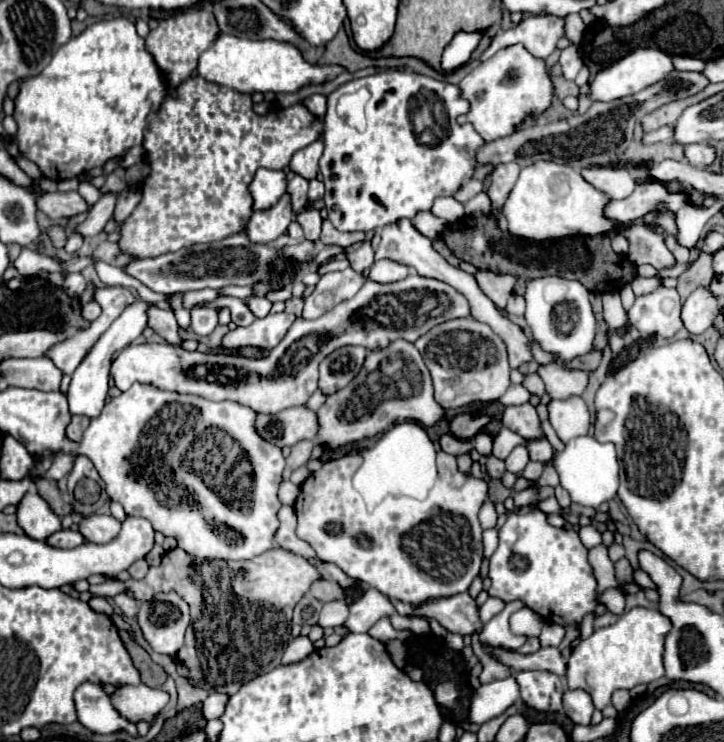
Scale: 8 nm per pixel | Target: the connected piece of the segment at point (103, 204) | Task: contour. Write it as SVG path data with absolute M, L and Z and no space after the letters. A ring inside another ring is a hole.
M105 193L85 215L85 221L81 225L77 225L77 231L83 237L93 237L97 233L103 231L103 227L107 225L109 219L113 219L113 211L115 211L115 203L117 203L117 193Z

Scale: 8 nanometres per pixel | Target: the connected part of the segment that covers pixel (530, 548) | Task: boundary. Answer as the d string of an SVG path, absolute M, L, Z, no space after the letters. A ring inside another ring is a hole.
M537 507L529 513L509 513L505 525L499 529L499 547L491 555L489 565L489 595L499 597L505 603L521 599L529 609L533 609L537 615L541 615L549 623L557 623L563 627L581 625L583 617L587 613L595 613L603 607L599 603L597 595L597 579L593 575L593 569L587 561L587 549L581 543L575 529L557 529L549 525L547 515Z

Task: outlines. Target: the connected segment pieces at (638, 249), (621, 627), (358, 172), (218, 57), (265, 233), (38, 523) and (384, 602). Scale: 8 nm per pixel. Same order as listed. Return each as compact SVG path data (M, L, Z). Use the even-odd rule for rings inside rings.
M641 223L631 227L629 243L631 243L631 247L629 247L627 257L635 265L649 263L655 269L665 269L665 267L673 267L677 263L675 255L665 245L665 235L653 231Z
M635 607L629 613L623 613L617 623L597 629L591 637L573 647L565 673L569 689L585 689L591 695L593 705L603 709L611 703L613 691L633 689L635 685L651 683L663 677L665 669L661 657L669 629L671 621L657 609Z
M383 71L363 79L353 79L329 93L327 113L323 117L325 151L319 161L321 177L325 183L323 199L327 205L329 221L339 231L367 233L403 217L413 219L417 211L431 209L435 197L457 193L457 189L467 179L471 179L475 167L475 151L483 145L483 139L473 129L473 125L457 123L457 115L467 111L469 103L459 97L457 85L409 71ZM423 127L427 127L429 133L435 131L435 139L421 139L419 129Z
M221 35L209 51L199 57L197 73L213 83L231 87L241 93L293 93L307 83L325 83L335 79L343 73L341 67L327 67L327 65L311 65L303 59L301 51L291 43L281 43L273 39L253 41L253 39L239 39L233 35Z
M287 193L279 199L279 203L267 211L255 211L251 215L247 237L253 243L271 243L279 235L283 235L289 227L289 223L295 219L291 211L291 199L287 199Z
M29 489L17 503L17 521L31 539L47 539L61 529L61 519L47 507L47 501L35 489Z
M367 589L363 595L351 605L349 619L345 627L353 633L367 633L381 617L391 617L395 613L393 603L379 591Z

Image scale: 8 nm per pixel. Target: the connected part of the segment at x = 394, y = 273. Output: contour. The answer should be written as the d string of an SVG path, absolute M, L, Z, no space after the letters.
M379 259L373 263L369 271L369 279L377 283L395 283L399 279L405 279L409 275L409 267L403 267L403 263L391 263L391 259Z

